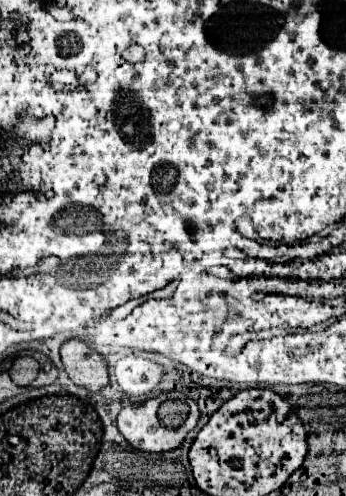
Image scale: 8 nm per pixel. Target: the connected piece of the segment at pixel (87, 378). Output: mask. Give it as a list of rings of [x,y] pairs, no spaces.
[[[68,339],[60,347],[62,363],[70,379],[90,391],[100,391],[108,385],[108,365],[106,359],[90,349],[80,339]]]

